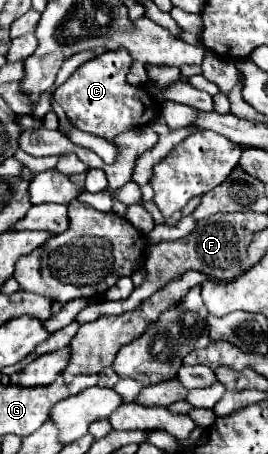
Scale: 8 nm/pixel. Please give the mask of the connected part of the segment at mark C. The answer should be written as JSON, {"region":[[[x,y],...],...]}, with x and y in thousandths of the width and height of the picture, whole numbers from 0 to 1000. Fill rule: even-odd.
{"region":[[[466,110],[392,115],[362,128],[317,137],[280,154],[280,163],[205,198],[205,225],[235,238],[243,256],[295,286],[340,291],[392,308],[422,308],[437,295],[556,273],[586,247],[586,220],[556,216],[549,198],[526,189],[489,189],[466,167],[489,150],[496,132]],[[541,220],[541,225],[534,225]]]}

